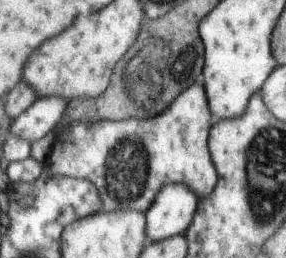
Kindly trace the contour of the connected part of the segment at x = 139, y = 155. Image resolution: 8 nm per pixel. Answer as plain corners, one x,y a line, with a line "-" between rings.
200,81
175,95
169,107
152,118
127,118
124,120
101,120
100,122
71,122
56,132
56,139
47,164
53,174
92,181
101,192
103,212
134,209
145,213
159,188
166,183
183,182
197,197
207,197
216,187
216,166
208,150
208,135
214,120
208,108
207,92

